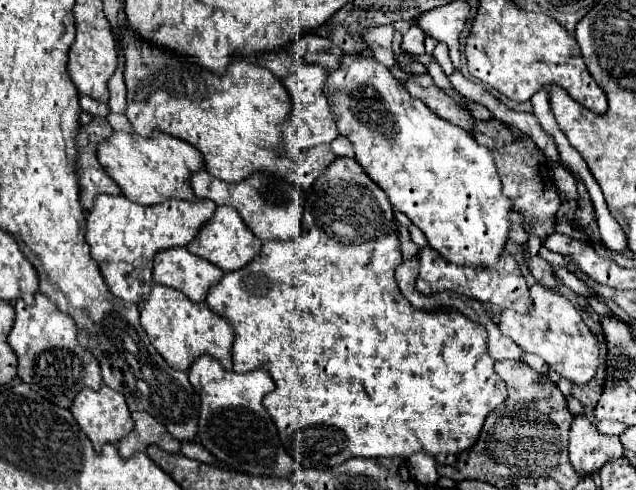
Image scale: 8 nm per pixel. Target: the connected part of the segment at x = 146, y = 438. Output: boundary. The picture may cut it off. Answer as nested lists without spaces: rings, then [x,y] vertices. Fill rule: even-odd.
[[[133,412],[133,422],[135,422],[133,432],[129,432],[117,444],[119,454],[123,458],[131,458],[135,452],[145,452],[147,446],[151,446],[151,444],[155,444],[161,450],[171,452],[171,454],[177,454],[179,452],[181,442],[179,440],[173,440],[171,434],[167,432],[167,428],[163,428],[163,424],[159,424],[147,412]]]

